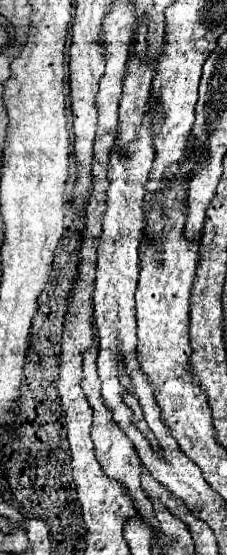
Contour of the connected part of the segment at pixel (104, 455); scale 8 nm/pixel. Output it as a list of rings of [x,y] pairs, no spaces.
[[[95,340],[93,348],[87,348],[87,352],[83,352],[83,380],[81,380],[81,388],[93,408],[93,428],[91,428],[91,438],[95,442],[95,456],[101,464],[101,470],[105,472],[105,476],[117,480],[119,484],[123,484],[123,488],[127,490],[129,500],[133,502],[135,510],[139,512],[139,516],[143,520],[149,520],[155,528],[157,528],[157,518],[153,516],[153,506],[151,502],[145,498],[141,486],[139,486],[139,476],[141,476],[141,460],[133,448],[133,442],[121,432],[121,428],[113,422],[111,412],[101,396],[101,386],[99,386],[99,376],[97,376],[97,352],[99,352],[99,340]]]

